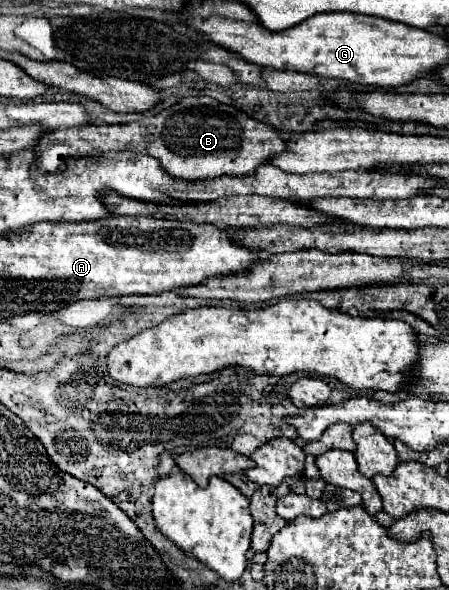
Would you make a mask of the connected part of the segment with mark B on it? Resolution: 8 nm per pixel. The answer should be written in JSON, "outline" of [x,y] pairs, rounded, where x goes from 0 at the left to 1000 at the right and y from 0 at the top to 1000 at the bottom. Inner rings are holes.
{"outline":[[[465,163],[408,166],[354,190],[354,203],[185,214],[176,220],[114,220],[78,247],[91,288],[131,288],[149,268],[225,264],[234,258],[269,258],[278,247],[301,247],[305,258],[354,268],[363,288],[390,302],[457,305],[506,298],[559,298],[581,278],[599,278],[612,261],[639,254],[639,237],[626,220],[572,207],[546,190],[506,180]]]}

